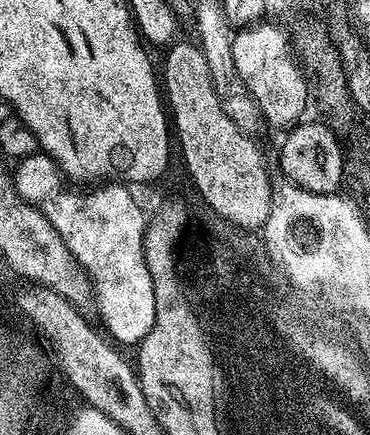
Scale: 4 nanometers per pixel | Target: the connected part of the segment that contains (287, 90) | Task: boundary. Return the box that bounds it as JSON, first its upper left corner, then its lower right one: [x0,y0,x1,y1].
[233,19,311,127]

